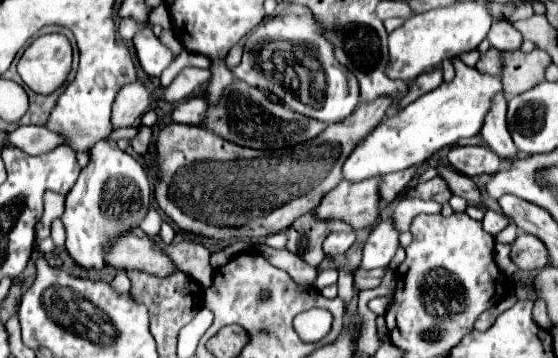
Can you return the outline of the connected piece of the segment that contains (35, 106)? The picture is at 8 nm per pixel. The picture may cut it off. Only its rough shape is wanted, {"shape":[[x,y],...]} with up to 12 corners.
{"shape":[[27,88],[29,110],[19,124],[45,126],[61,88],[49,96]]}

